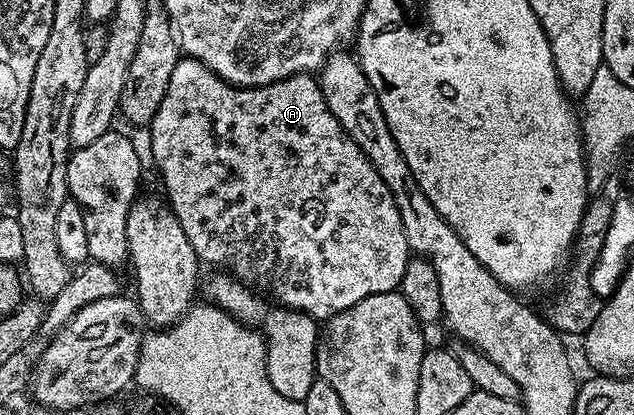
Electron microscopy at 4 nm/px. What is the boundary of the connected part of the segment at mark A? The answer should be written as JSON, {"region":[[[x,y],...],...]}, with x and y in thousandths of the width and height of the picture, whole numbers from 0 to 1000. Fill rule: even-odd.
{"region":[[[297,135],[281,137],[276,173],[270,173],[270,193],[257,231],[257,251],[251,251],[232,306],[232,320],[235,361],[260,434],[265,494],[282,540],[289,540],[289,559],[295,559],[295,578],[301,578],[301,598],[319,634],[331,631],[342,641],[336,646],[360,655],[375,680],[404,694],[451,747],[470,747],[502,771],[527,766],[535,752],[566,733],[566,723],[579,723],[579,713],[598,713],[631,692],[648,605],[636,530],[629,520],[629,501],[623,492],[623,472],[617,472],[610,443],[604,443],[604,424],[591,414],[585,386],[569,364],[566,347],[544,316],[541,299],[528,289],[522,260],[516,260],[506,200],[494,178],[467,178],[420,207],[375,212],[363,198],[353,198],[339,171],[328,169],[314,145]]]}

